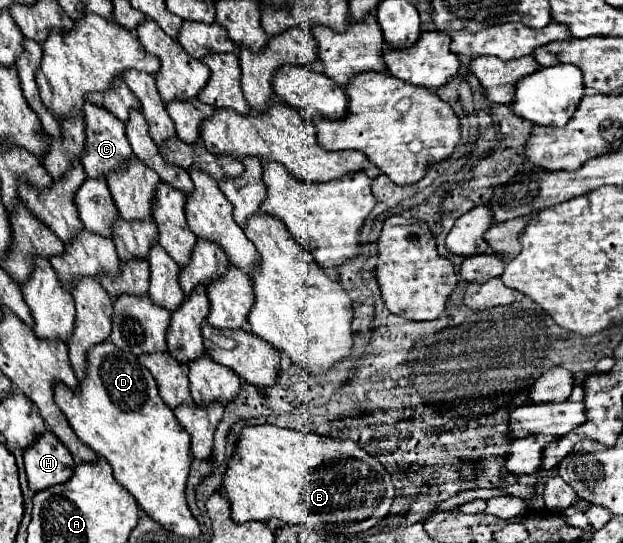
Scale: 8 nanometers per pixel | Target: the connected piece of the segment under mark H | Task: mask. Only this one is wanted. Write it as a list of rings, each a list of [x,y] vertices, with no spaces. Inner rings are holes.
[[[44,432],[30,448],[24,448],[24,466],[30,488],[38,492],[66,482],[72,474],[74,460],[68,448],[52,432]]]

